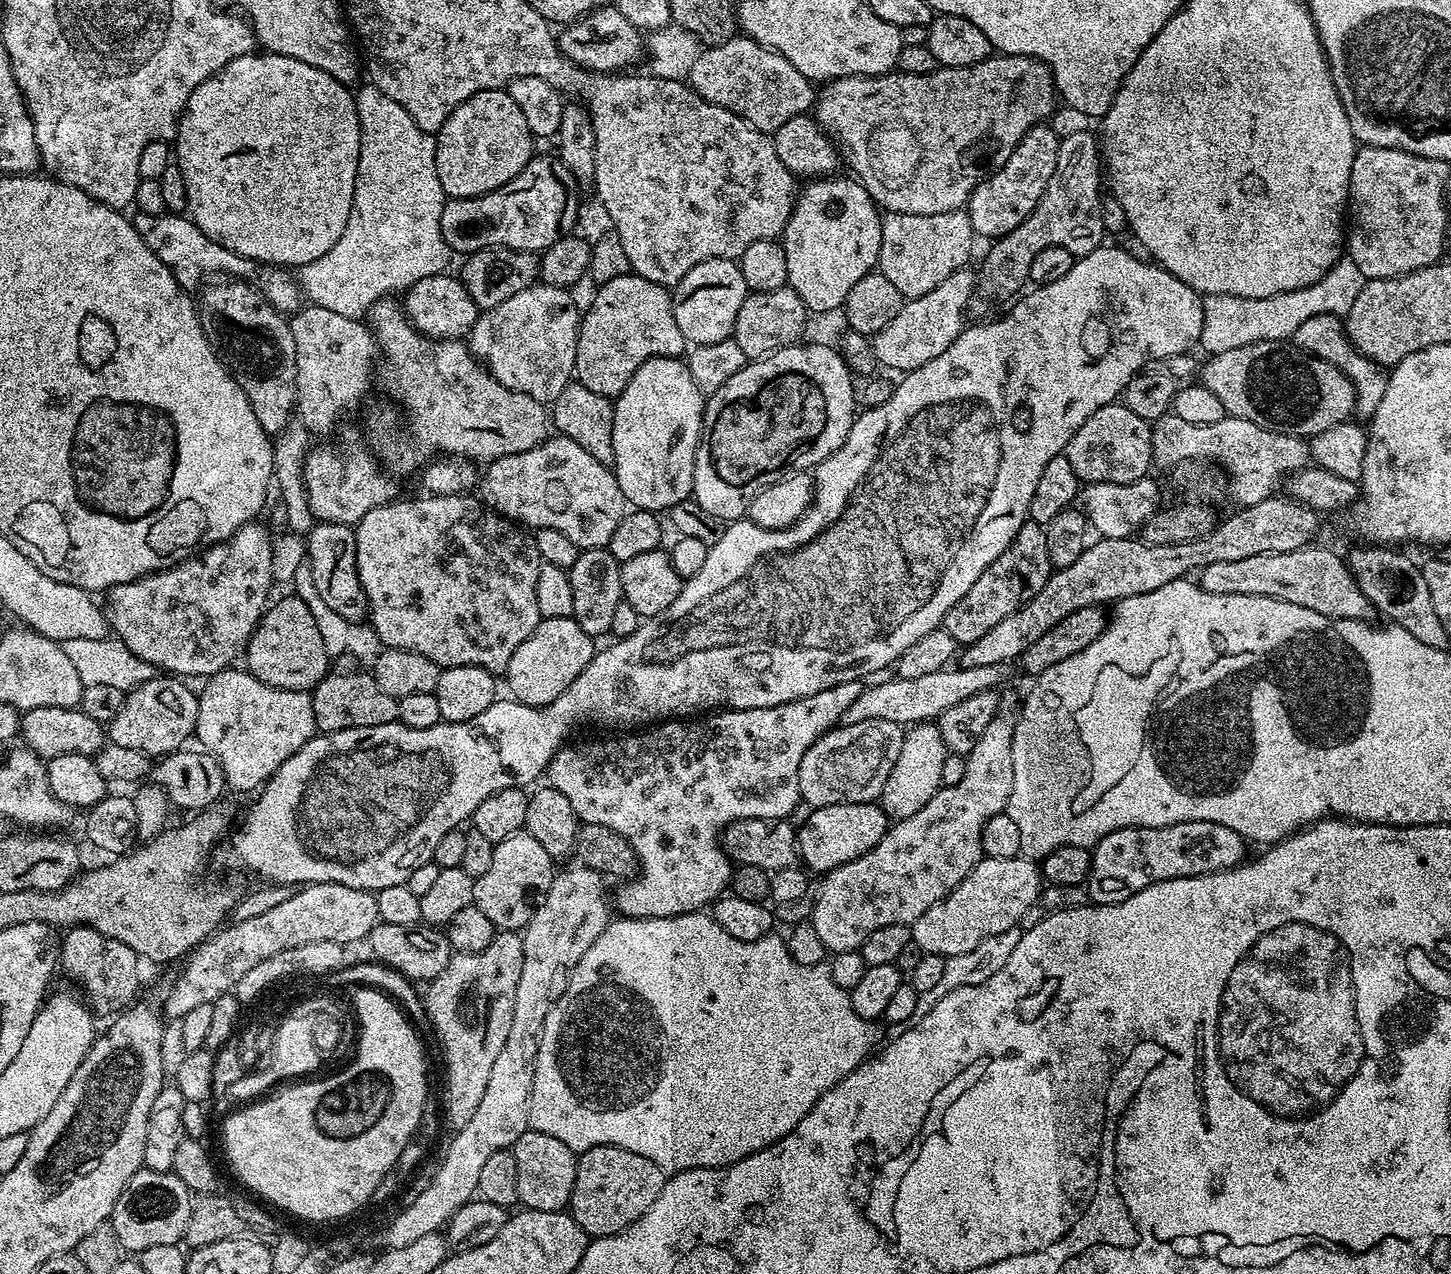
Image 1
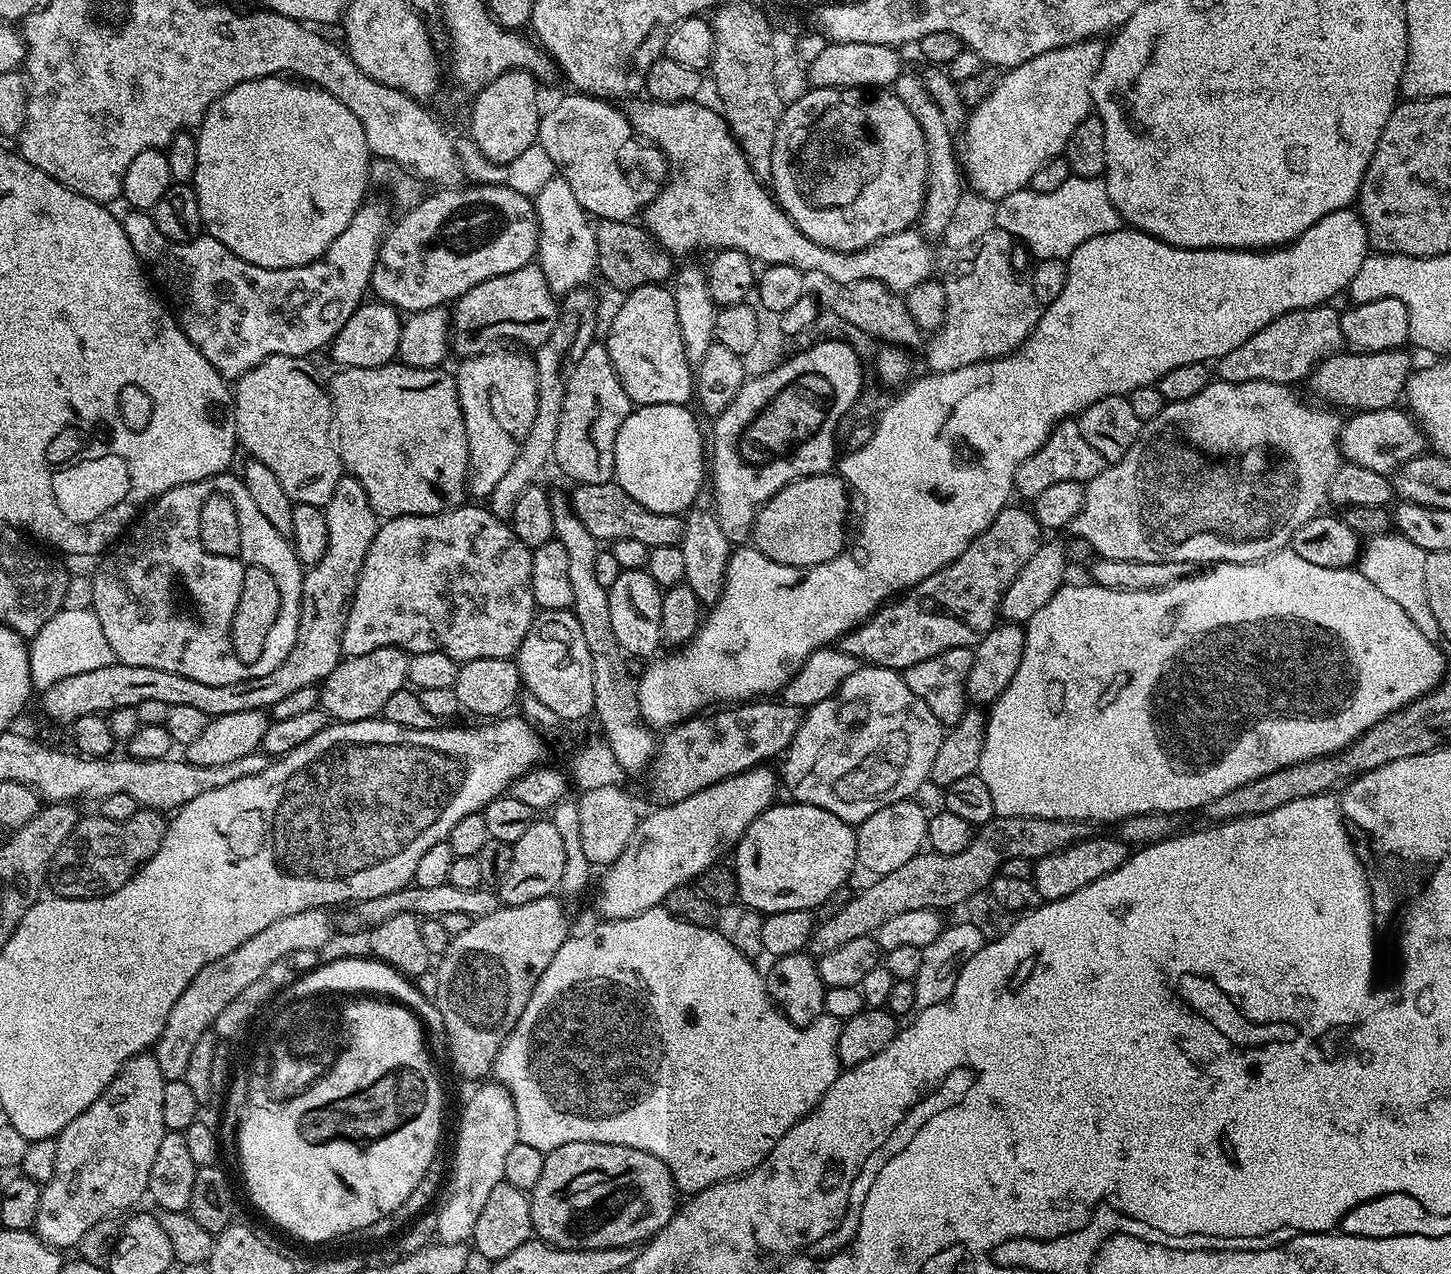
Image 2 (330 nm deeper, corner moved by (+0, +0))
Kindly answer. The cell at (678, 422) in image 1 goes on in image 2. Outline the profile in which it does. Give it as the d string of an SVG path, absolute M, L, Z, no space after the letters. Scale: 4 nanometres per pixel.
M641 404L633 407L632 413L626 418L626 422L622 422L622 426L618 430L618 438L614 446L614 473L615 483L622 486L622 490L626 490L626 494L630 494L630 498L634 498L634 502L638 502L642 506L646 506L646 510L654 510L658 514L684 514L696 502L696 495L702 491L706 484L706 440L700 437L700 428L696 425L696 420L692 417L691 407L682 404Z

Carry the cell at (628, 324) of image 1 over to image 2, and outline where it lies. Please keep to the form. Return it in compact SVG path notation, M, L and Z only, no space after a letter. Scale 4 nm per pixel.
M653 282L646 286L638 286L621 300L624 301L621 302L620 309L613 314L612 321L608 324L606 347L610 354L610 362L614 362L618 382L622 382L622 390L626 390L626 394L636 406L641 404L687 405L694 396L694 368L689 364L686 350L682 346L682 332L678 330L677 310L671 291L667 287L664 289L659 282Z

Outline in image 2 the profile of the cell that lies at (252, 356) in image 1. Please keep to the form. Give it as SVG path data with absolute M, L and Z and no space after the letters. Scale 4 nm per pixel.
M278 354L258 362L234 384L234 407L236 410L236 439L239 447L248 451L251 459L270 466L278 478L282 490L292 499L293 505L309 504L323 508L334 494L342 475L340 450L333 439L334 413L332 393L326 387L326 380L320 377L318 369L307 356L287 356Z

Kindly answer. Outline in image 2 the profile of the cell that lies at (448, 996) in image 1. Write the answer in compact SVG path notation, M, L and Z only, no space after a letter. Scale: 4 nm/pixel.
M553 894L534 898L534 902L522 902L522 906L497 906L494 914L475 917L470 930L449 939L447 950L438 960L440 969L436 972L434 1001L445 1023L446 1056L452 1059L458 1075L480 1082L487 1077L484 1075L492 1072L498 1050L510 1030L514 1030L518 1018L522 1018L522 1010L526 1010L526 1002L530 1002L530 994L538 978L542 978L546 966L550 966L558 946L565 944L569 938L568 912L563 902L559 895Z

